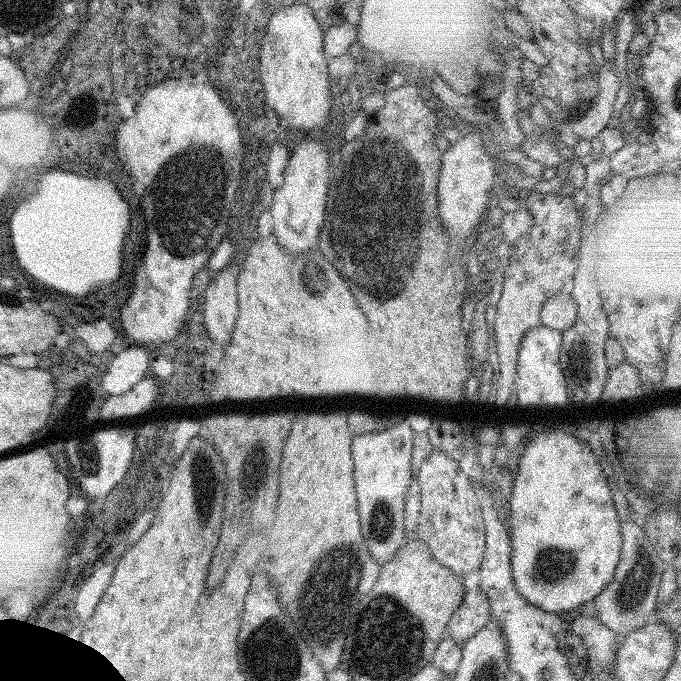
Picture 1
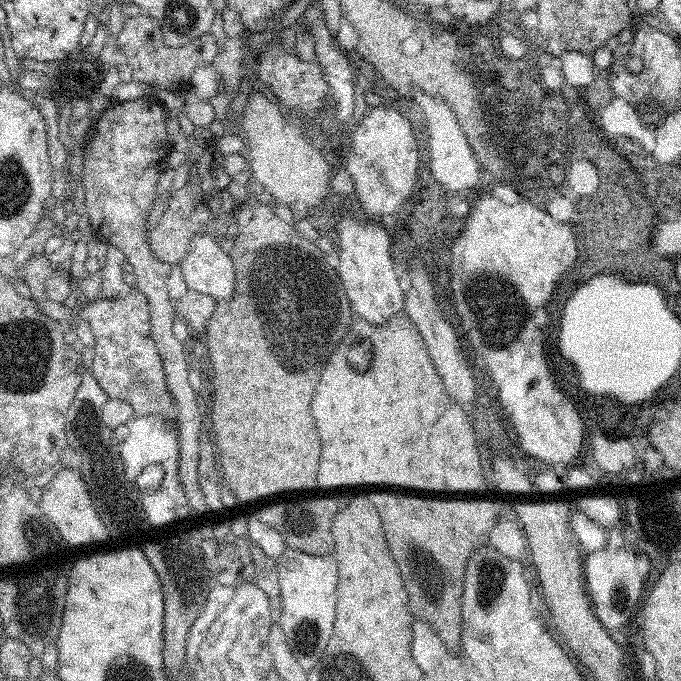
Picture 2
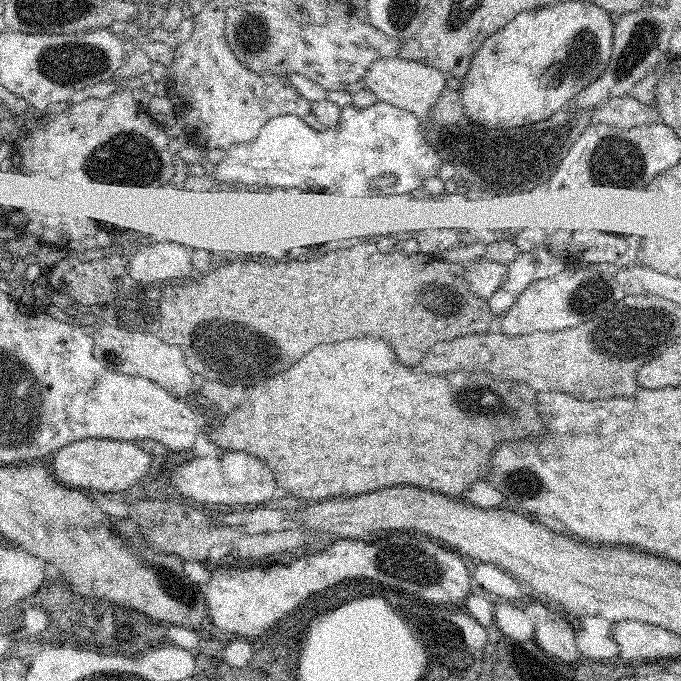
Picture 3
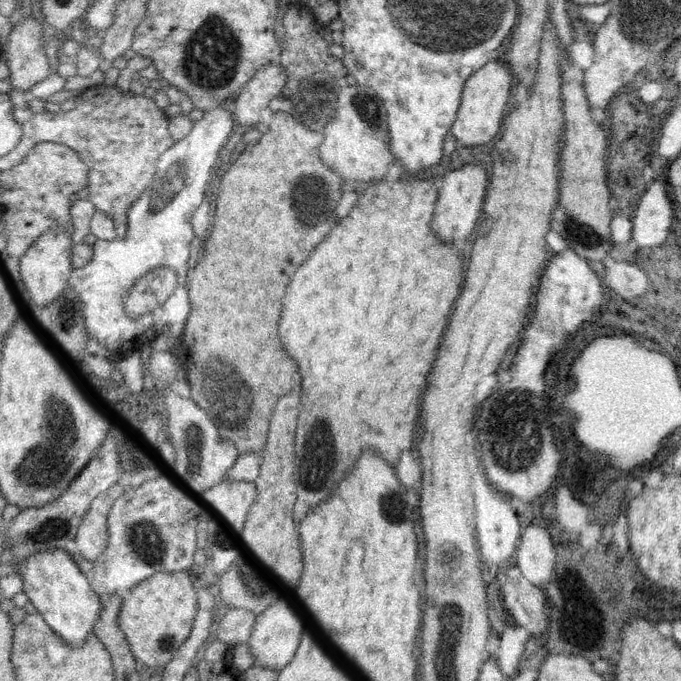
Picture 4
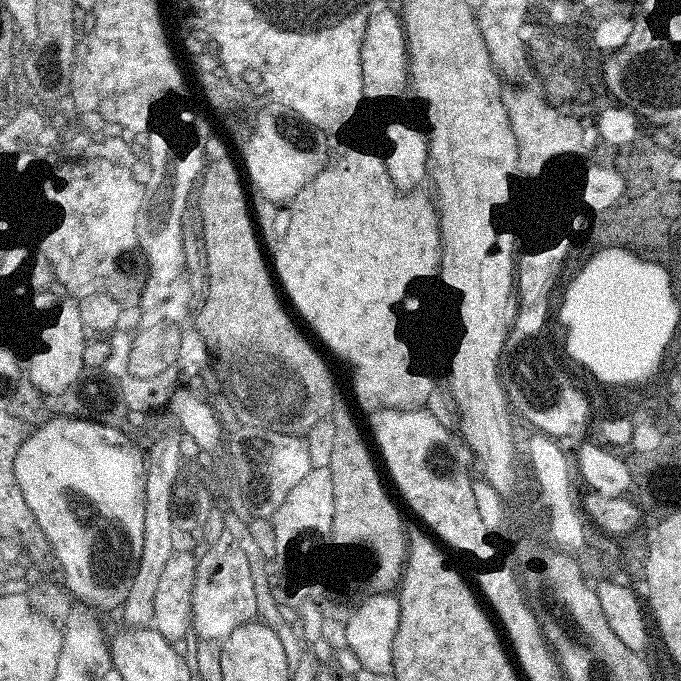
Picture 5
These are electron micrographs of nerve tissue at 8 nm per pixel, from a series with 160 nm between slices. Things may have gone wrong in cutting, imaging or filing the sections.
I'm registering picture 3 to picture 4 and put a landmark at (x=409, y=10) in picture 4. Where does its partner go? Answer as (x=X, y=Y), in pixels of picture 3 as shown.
(x=17, y=365)

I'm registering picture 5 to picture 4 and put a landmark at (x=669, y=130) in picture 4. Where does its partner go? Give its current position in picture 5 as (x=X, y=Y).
(x=590, y=44)

